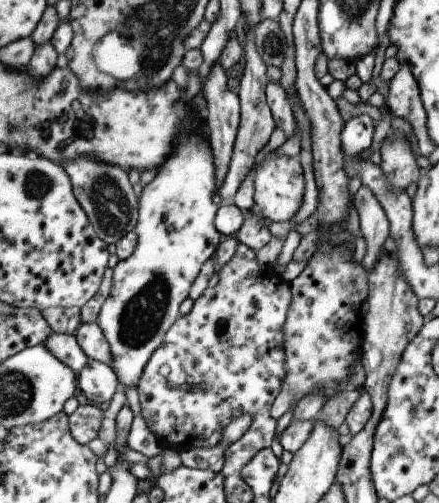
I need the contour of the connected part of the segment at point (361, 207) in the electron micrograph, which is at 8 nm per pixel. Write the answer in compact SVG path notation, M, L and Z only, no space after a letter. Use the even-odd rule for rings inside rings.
M366 185L354 193L354 208L359 220L359 231L366 242L366 254L360 264L367 270L376 262L381 244L389 234L389 222L377 198Z

